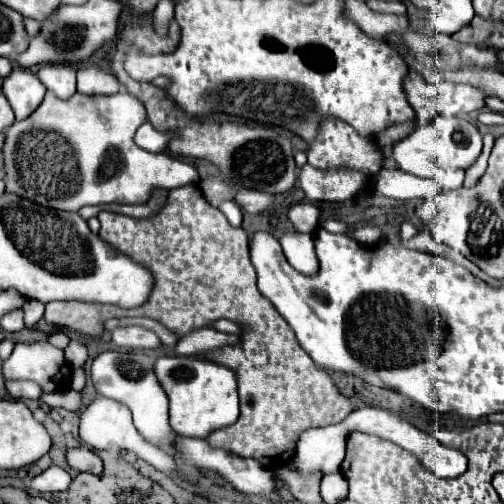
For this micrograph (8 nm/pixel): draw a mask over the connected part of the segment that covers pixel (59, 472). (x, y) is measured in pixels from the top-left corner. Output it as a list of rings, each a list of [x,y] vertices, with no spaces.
[[[50,466],[46,472],[38,474],[34,480],[32,480],[32,488],[36,492],[62,492],[68,488],[70,484],[70,474],[60,468],[60,466]]]

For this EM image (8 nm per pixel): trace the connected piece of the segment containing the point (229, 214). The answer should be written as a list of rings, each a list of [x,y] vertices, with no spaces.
[[[222,202],[218,208],[226,214],[226,218],[228,218],[228,222],[232,226],[240,226],[242,224],[242,210],[234,202]]]

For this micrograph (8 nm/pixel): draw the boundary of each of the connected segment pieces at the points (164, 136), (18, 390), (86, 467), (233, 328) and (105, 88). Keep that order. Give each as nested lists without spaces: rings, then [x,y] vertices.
[[[144,122],[144,124],[138,128],[134,140],[136,140],[136,144],[138,144],[140,148],[144,148],[144,150],[148,150],[148,152],[164,152],[166,146],[168,146],[168,142],[170,142],[174,136],[176,136],[176,134],[172,134],[172,132],[154,130],[154,126],[152,126],[150,122]]]
[[[12,380],[12,382],[6,382],[6,388],[8,388],[10,396],[16,398],[16,400],[20,400],[20,398],[40,400],[40,396],[42,396],[42,388],[38,388],[38,384],[28,382],[28,380]]]
[[[78,446],[78,448],[70,448],[68,454],[68,464],[78,470],[78,472],[90,472],[90,474],[102,474],[102,460],[98,458],[96,452],[92,452],[86,446]]]
[[[216,320],[210,324],[210,328],[214,330],[220,330],[220,332],[228,332],[228,334],[240,334],[240,328],[236,322],[230,322],[230,320]]]
[[[84,66],[78,70],[78,92],[82,94],[116,94],[120,82],[114,74],[108,74],[96,66]]]

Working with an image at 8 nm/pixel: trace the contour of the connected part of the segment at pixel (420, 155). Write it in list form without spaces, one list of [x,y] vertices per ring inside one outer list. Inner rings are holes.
[[[438,114],[432,122],[418,126],[414,132],[410,132],[406,138],[396,142],[388,154],[392,162],[404,172],[416,174],[416,176],[428,176],[432,168],[468,168],[482,152],[482,134],[474,122],[460,120],[456,116],[442,116]]]

